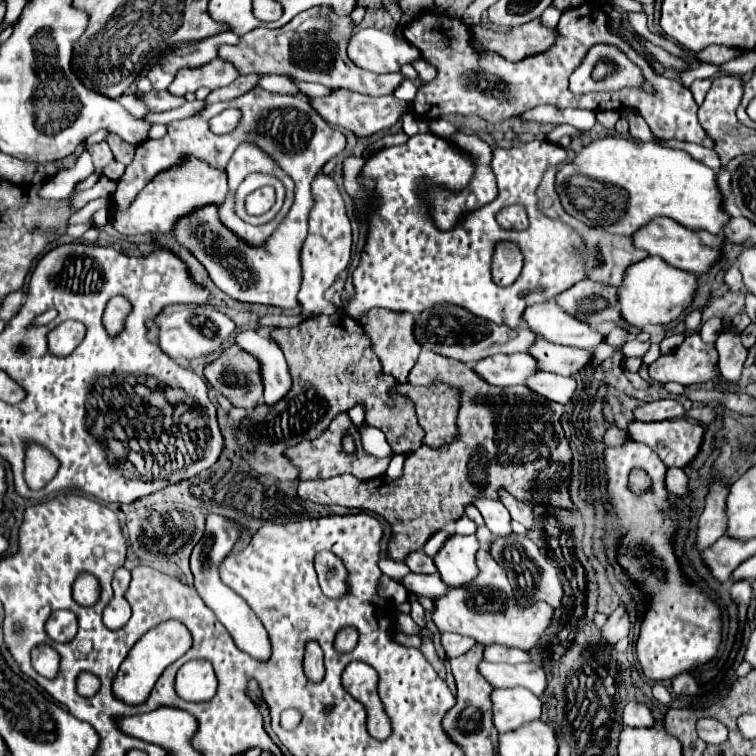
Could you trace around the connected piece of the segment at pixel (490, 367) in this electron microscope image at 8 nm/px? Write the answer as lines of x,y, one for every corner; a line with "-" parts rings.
526,353
492,355
488,359
476,361
472,369
486,383
506,387
506,385
522,385
524,379
528,379
528,375
536,373
536,361

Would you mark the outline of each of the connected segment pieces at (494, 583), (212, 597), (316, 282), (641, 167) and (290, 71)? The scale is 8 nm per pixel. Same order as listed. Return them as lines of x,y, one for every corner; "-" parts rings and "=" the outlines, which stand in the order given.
480,549
476,553
476,565
480,571
468,585
448,587
448,591
442,597
434,599
432,621
436,623
438,631
468,635
484,645
504,643
522,651
530,651
532,645
536,645
536,639
540,639
540,635
544,633
544,627
548,627
552,607
544,601
520,605
514,597
504,569
492,559
492,555
488,555
486,549
=
206,513
204,535
196,543
196,547
192,551
192,557
190,557
190,569
192,569
192,575
194,575
194,587
196,587
198,595
202,597
202,601
214,611
214,615
218,617
218,621
230,631
236,647
242,649
244,653
248,653
252,659
264,663
264,661
270,659
270,653
272,653
268,631
264,629
264,625
260,623
260,619
254,615
254,611
248,607
248,603
240,595
236,595
228,585
224,585
222,579
220,579
220,575
218,575
220,563
232,551
236,539
238,539
236,529
224,517
214,515
214,513
=
322,171
316,175
312,181
312,197
314,197
314,209
310,215
310,227
308,227
308,237
302,247
302,279
301,288
297,295
297,300
302,306
302,317
312,317
312,315
332,315
338,308
325,308
324,291
334,283
336,275
344,271
351,259
352,228
346,207
342,203
342,197
336,189
336,183
324,175
=
604,137
586,145
570,163
564,163
558,169
556,193
564,211
588,227
604,229
608,233
614,233
614,229
618,229
620,233
616,235
632,235
654,217
670,217
690,231
708,231
712,235
718,235
722,223
728,221
730,215
724,211
714,175
716,173
710,167
696,161
686,151
662,147
658,143
644,143
638,139
=
312,7
296,15
288,25
280,29
258,27
258,29
248,31
238,45
220,45
218,57
230,61
238,69
240,75
276,73
276,75
286,75
298,81
322,83
330,89
344,87
344,89
372,95
372,97
392,95
396,87
404,81
402,73
398,71
398,73
388,73
388,75
376,75
376,73
356,67
346,55
346,43
350,41
350,37
352,37
350,17
334,15
334,25
332,25
328,11
320,11
320,7

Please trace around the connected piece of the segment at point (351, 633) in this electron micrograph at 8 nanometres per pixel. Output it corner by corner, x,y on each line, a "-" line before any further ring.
342,627
342,629
336,633
334,649
336,649
338,653
348,653
348,651
352,651
356,645
358,645
358,629
356,629
356,627

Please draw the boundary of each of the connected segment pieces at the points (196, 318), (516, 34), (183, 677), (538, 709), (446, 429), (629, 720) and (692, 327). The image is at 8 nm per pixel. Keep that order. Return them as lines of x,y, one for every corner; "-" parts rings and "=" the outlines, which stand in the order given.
188,305
174,313
162,311
154,317
154,323
158,325
160,349
185,368
194,357
202,357
202,355
216,351
224,343
224,339
228,339
232,335
232,331
236,329
236,325
224,313
216,311
212,305
206,305
206,307
204,305
194,305
194,307
=
534,19
524,27
512,29
506,35
490,33
482,27
472,29
472,43
476,49
494,51
508,61
520,61
530,55
544,53
548,47
552,47
554,37
556,33
552,29
542,27
538,19
=
206,659
184,663
176,673
175,690
180,698
189,702
205,702
216,693
216,675
=
524,687
512,689
494,689
492,695
492,713
498,733
512,731
526,721
534,721
542,713
542,703
=
404,383
398,387
416,405
424,429
424,443
430,447
440,447
450,443
456,435
456,411
458,395
444,383
434,383
430,387
412,387
=
628,703
624,707
624,715
622,715
622,723
626,727
652,727
654,725
654,717
650,713
650,709
644,703
=
694,310
686,314
684,319
684,324
686,330
689,332
697,330
702,322
702,312
699,310

